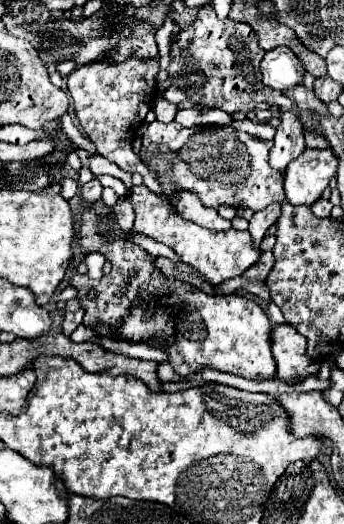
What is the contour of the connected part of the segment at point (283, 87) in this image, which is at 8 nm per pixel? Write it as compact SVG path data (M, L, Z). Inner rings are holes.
M276 47L272 51L266 51L260 69L264 85L282 93L302 84L306 73L296 55L288 47Z

